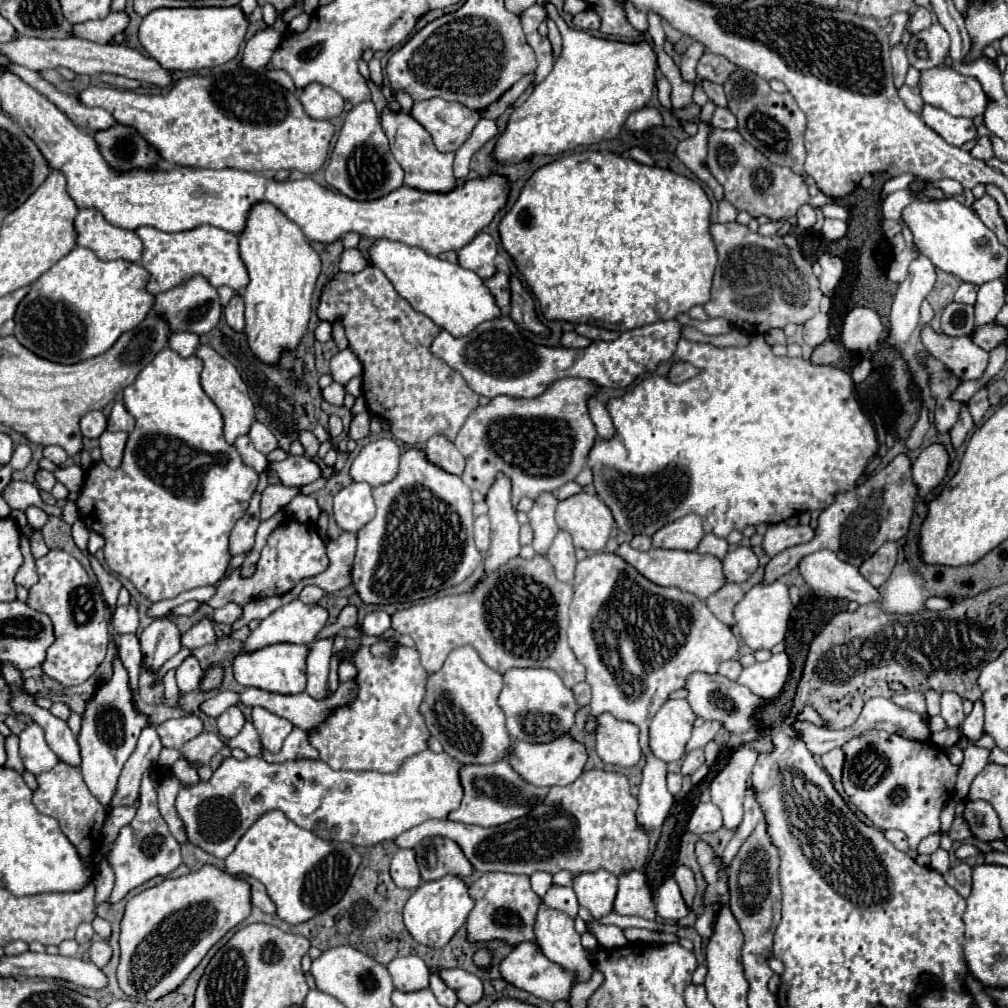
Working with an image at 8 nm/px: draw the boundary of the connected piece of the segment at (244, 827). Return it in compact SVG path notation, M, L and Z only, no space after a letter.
M426 749L426 751L422 751L422 753L418 753L418 755L410 757L410 759L406 759L404 765L402 765L402 769L398 769L398 773L378 773L378 771L334 771L334 769L330 769L322 759L296 759L296 761L284 761L284 763L266 763L262 757L246 757L244 761L238 761L238 759L234 759L234 757L226 757L226 759L218 765L218 769L212 773L210 781L206 781L206 783L204 783L204 781L198 781L198 783L192 785L192 787L180 785L180 793L178 793L178 797L176 797L176 813L178 813L178 817L180 817L182 823L184 823L186 837L188 837L188 841L190 841L190 845L194 845L194 847L198 847L198 849L202 849L202 851L206 851L206 853L218 857L218 859L226 859L226 857L234 851L234 847L238 845L238 841L242 839L242 835L250 829L250 825L252 825L258 817L262 817L264 813L274 811L274 809L284 811L284 815L286 815L290 821L294 821L294 823L296 823L298 827L302 827L302 829L312 831L312 833L318 835L320 839L348 841L348 843L352 843L352 845L370 847L370 845L376 845L376 843L380 843L380 841L396 839L400 833L404 833L404 831L408 831L408 829L412 829L412 827L416 827L416 825L420 825L420 823L424 823L424 821L428 821L428 819L444 819L446 813L450 813L450 809L458 809L458 801L462 801L462 785L458 785L458 769L460 769L460 767L462 767L462 763L454 761L448 753L434 753L434 751L430 751L430 749Z

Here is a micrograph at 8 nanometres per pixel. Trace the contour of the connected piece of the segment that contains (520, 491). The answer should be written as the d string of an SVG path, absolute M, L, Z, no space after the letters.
M560 379L546 387L546 391L540 397L534 399L514 399L508 395L498 395L490 399L488 405L476 407L462 429L458 431L454 445L462 451L466 459L466 469L462 473L462 481L470 487L480 491L484 497L488 489L492 487L496 473L504 473L512 481L512 505L516 507L522 497L536 499L540 493L556 491L564 483L572 481L586 465L586 453L590 451L590 445L594 445L596 429L594 423L588 417L586 401L596 391L594 383L586 379Z

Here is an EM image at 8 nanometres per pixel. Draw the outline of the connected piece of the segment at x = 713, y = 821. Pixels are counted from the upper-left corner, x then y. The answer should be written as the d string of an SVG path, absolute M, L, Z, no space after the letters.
M698 803L686 825L686 829L696 835L712 833L718 831L720 827L722 827L722 813L714 803Z

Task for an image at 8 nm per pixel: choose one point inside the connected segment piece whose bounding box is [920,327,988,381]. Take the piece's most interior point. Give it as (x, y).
(961, 355)

